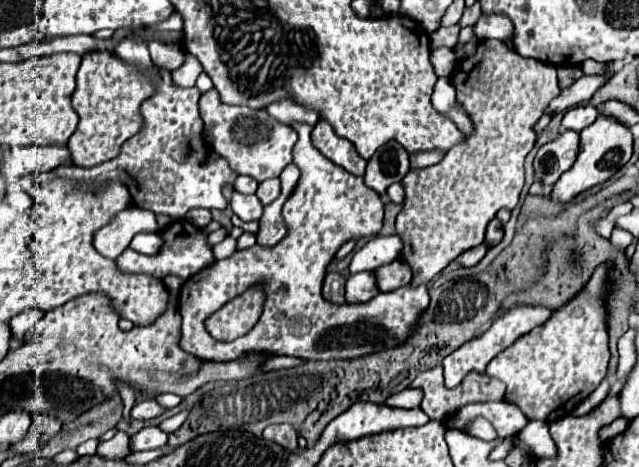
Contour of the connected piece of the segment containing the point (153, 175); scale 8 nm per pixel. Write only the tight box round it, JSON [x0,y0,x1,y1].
[54,37,236,219]

